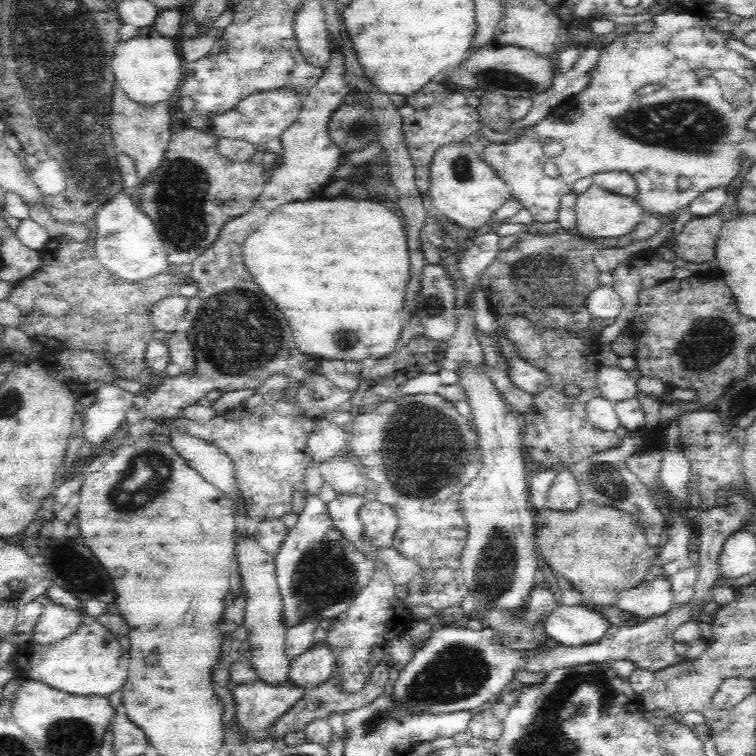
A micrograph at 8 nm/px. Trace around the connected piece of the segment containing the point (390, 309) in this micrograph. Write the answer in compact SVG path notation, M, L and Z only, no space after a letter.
M350 196L344 198L334 198L334 200L306 200L306 202L292 202L276 208L272 216L256 230L243 245L243 263L246 270L254 278L254 282L262 288L262 292L276 302L280 312L284 312L284 318L290 322L292 332L294 332L294 342L298 344L298 350L310 357L317 359L342 360L360 362L365 358L382 358L390 354L396 348L396 342L400 338L402 330L402 308L404 308L404 296L406 296L406 286L410 280L411 264L410 250L408 249L408 234L405 230L404 221L398 218L392 210L391 204L380 202L379 200L356 200Z

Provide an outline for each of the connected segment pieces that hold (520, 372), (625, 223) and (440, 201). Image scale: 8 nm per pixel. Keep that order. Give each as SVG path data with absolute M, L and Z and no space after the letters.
M520 357L511 359L508 364L511 381L520 389L530 394L542 392L549 384L549 372L530 364Z
M592 184L584 194L577 196L575 214L577 217L575 229L580 236L590 240L611 241L633 232L638 221L642 221L644 211L635 199L618 196Z
M466 142L452 143L440 147L433 156L430 175L431 184L427 191L428 206L452 221L456 226L472 233L490 231L496 210L511 198L510 190L493 170L480 160L476 146Z

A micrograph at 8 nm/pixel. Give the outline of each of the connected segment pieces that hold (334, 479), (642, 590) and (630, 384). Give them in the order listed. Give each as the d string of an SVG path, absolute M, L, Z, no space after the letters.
M334 458L330 462L323 462L320 470L323 480L336 490L336 494L356 494L366 499L371 497L369 481L364 481L358 464L350 459Z
M660 576L640 583L632 590L622 592L617 608L642 620L666 614L672 608L670 581Z
M618 364L600 365L597 369L597 385L601 396L613 403L634 398L638 392L636 379Z

